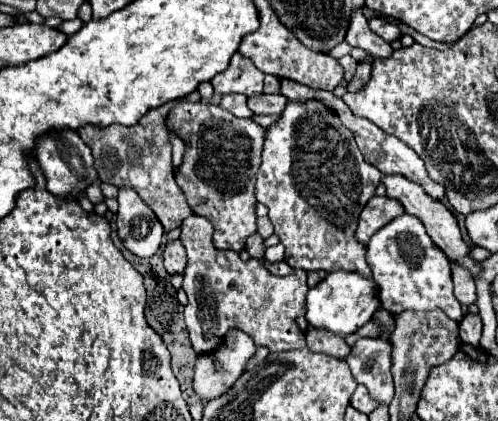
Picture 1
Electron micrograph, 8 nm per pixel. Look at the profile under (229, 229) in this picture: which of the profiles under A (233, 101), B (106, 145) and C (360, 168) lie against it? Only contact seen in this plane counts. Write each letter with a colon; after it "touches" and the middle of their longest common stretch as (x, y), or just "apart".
A: touches (233, 113)
B: touches (182, 192)
C: touches (258, 166)

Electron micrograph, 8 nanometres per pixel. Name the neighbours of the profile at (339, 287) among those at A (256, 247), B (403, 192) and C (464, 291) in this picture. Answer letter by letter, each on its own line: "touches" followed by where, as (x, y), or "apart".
A: apart
B: apart
C: apart

